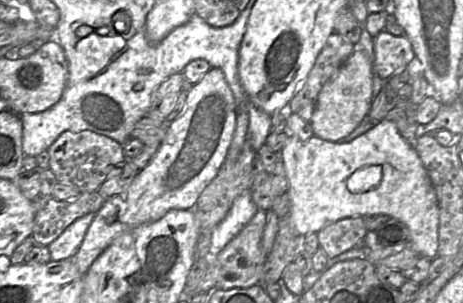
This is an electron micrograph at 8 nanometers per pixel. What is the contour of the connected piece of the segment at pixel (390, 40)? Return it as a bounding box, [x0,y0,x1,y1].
[374,29,414,80]

